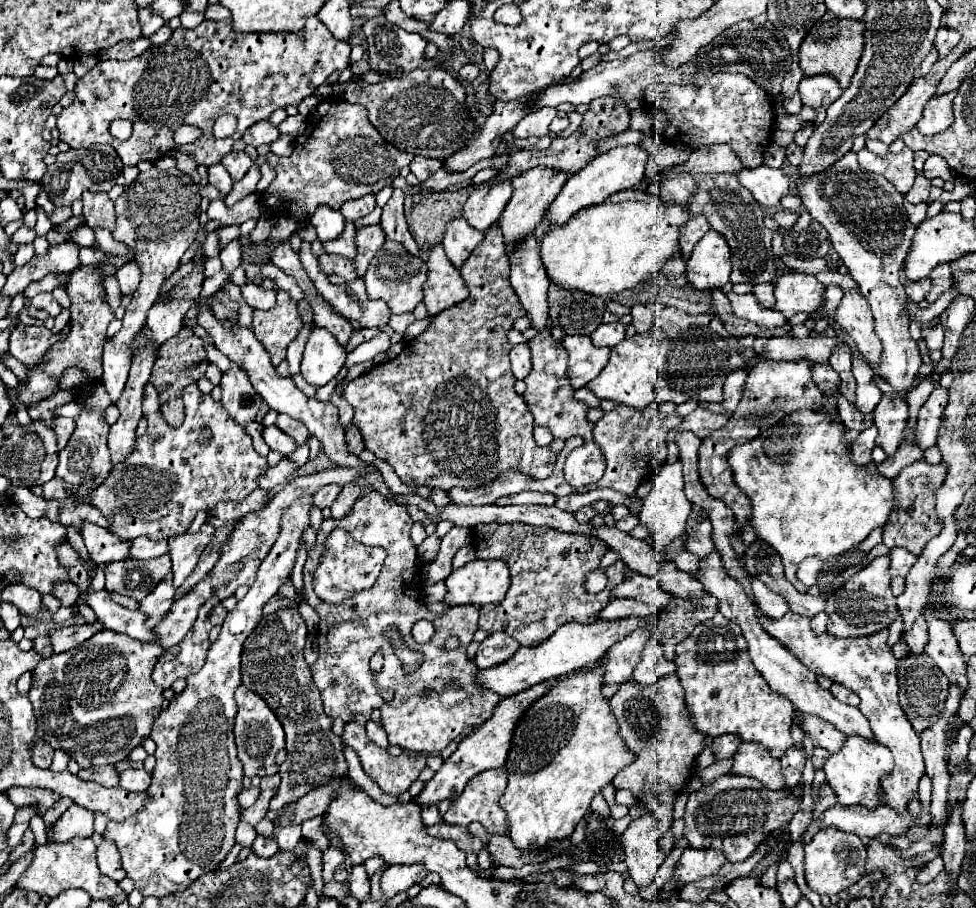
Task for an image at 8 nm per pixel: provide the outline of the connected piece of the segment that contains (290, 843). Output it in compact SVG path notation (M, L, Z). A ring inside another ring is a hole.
M301 825L283 827L283 829L275 827L275 841L279 845L279 851L293 851L301 841Z

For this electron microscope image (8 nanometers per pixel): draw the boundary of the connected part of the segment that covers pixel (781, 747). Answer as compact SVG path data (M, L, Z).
M721 613L699 623L685 641L677 643L673 661L685 689L689 719L699 733L709 737L731 733L741 741L765 745L771 757L777 759L781 759L789 745L793 745L791 723L795 707L783 695L773 691L761 673L757 673L753 661L749 661L745 639L741 637L737 623L725 619Z

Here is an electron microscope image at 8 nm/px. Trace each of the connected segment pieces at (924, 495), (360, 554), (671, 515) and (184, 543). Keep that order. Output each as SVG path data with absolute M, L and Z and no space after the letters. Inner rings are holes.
M917 461L909 467L905 467L899 477L895 479L895 485L903 485L901 489L895 487L895 499L899 503L899 519L895 525L885 527L883 537L885 537L885 545L889 549L893 547L905 547L911 553L919 555L925 547L925 543L935 537L941 531L941 525L937 525L937 515L935 515L935 497L933 497L933 489L935 485L941 485L945 479L945 465L929 465L925 461Z
M335 529L329 533L325 543L325 553L321 555L321 561L313 573L313 589L319 599L323 599L329 605L339 605L341 601L347 601L347 597L357 595L359 591L367 591L379 577L381 565L385 559L385 549L381 547L367 547L349 537L343 529Z
M677 461L673 464L664 464L661 471L655 474L652 483L651 492L643 502L643 511L639 513L639 523L647 527L653 549L657 553L665 553L669 543L673 543L677 537L681 537L685 533L685 521L691 511L691 503L683 493L681 463Z
M205 521L197 535L183 533L179 537L169 539L169 555L173 559L173 587L177 589L197 567L201 551L209 545L211 537L215 533L215 527Z

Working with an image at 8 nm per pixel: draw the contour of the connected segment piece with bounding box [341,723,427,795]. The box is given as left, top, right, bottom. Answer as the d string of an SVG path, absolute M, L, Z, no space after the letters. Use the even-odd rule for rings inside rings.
M345 723L343 733L341 733L341 739L343 739L343 743L347 747L351 747L359 755L359 761L361 761L363 771L369 777L375 779L375 783L381 787L383 793L389 793L389 795L401 795L401 793L405 793L409 789L409 785L413 781L417 781L419 773L427 765L427 757L421 755L421 753L403 753L399 757L389 755L387 749L381 749L373 741L369 741L367 735L365 735L365 727L363 725L357 725L357 723Z

